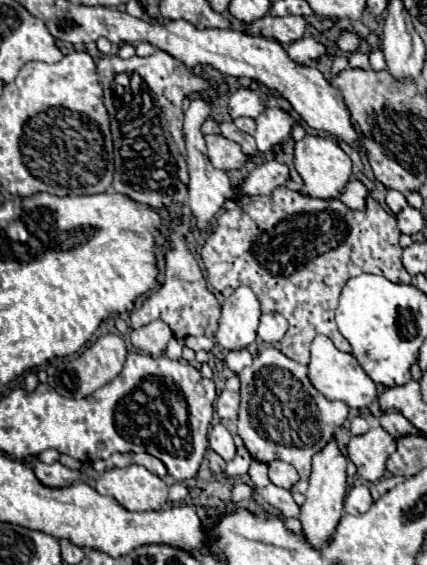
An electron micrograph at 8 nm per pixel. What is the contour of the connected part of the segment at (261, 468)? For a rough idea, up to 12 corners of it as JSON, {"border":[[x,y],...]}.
{"border":[[251,461],[249,477],[257,489],[269,485],[267,465]]}

